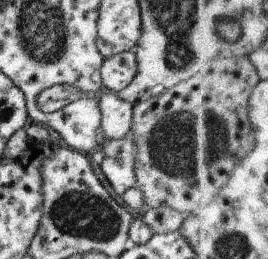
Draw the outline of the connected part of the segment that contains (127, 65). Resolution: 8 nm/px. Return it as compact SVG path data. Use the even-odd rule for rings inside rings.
M133 50L105 59L100 69L103 85L118 94L135 78L136 69L136 55Z

